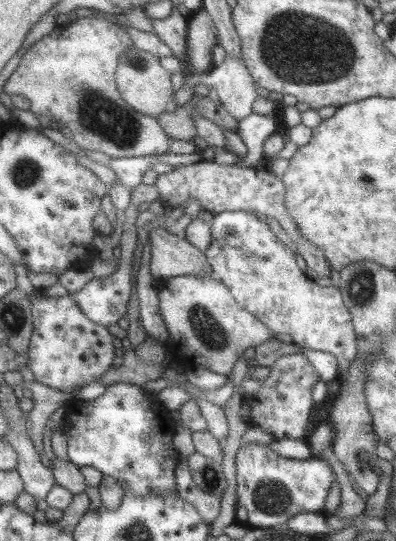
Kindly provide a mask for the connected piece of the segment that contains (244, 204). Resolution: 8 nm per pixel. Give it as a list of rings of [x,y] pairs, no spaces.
[[[198,160],[190,165],[173,167],[167,172],[159,173],[154,180],[154,187],[158,192],[158,201],[164,201],[163,207],[184,208],[186,200],[193,197],[199,203],[200,209],[210,211],[213,214],[221,211],[254,211],[264,217],[273,217],[290,241],[296,245],[295,253],[303,257],[308,269],[318,275],[318,278],[330,275],[330,266],[324,254],[314,245],[306,243],[300,237],[299,229],[295,221],[288,213],[285,201],[285,185],[280,178],[271,174],[266,169],[258,167],[239,167],[235,164],[218,164],[214,160]]]

